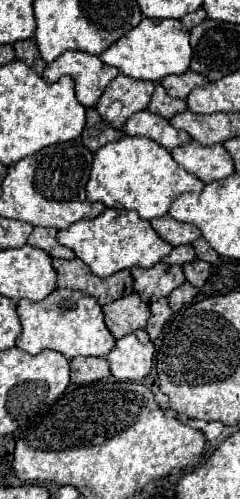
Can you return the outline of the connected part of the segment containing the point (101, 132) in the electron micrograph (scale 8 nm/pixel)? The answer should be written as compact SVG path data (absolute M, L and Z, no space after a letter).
M89 108L87 110L87 126L83 130L83 144L91 150L91 152L97 152L101 146L109 144L109 142L115 142L119 138L123 138L123 132L109 126L95 108Z

